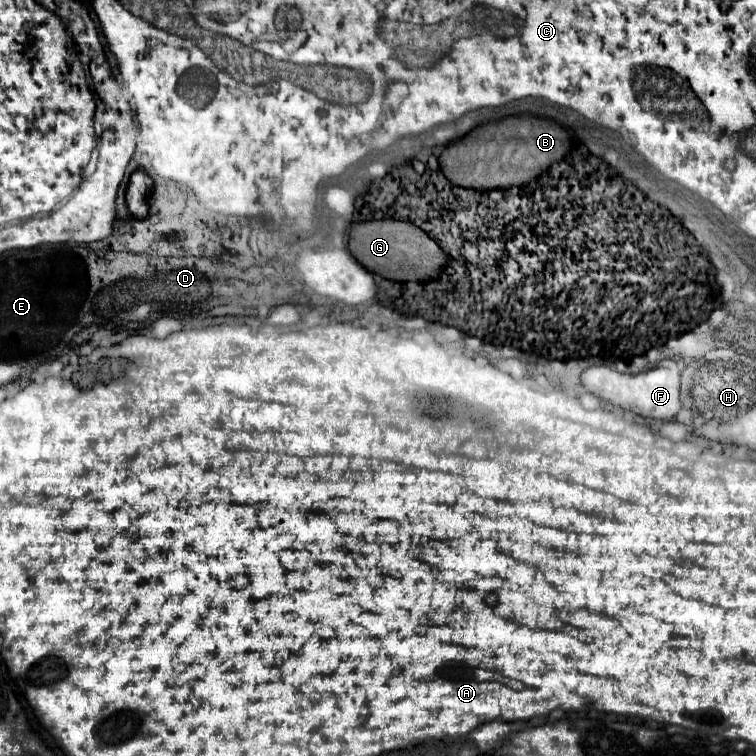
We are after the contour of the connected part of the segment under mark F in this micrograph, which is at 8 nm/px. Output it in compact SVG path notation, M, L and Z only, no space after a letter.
M673 360L659 362L657 368L641 374L619 374L605 366L593 366L587 368L581 376L581 382L587 390L597 394L599 398L621 406L625 410L631 410L645 418L657 418L657 420L673 420L677 412L683 408L681 402L681 366Z

